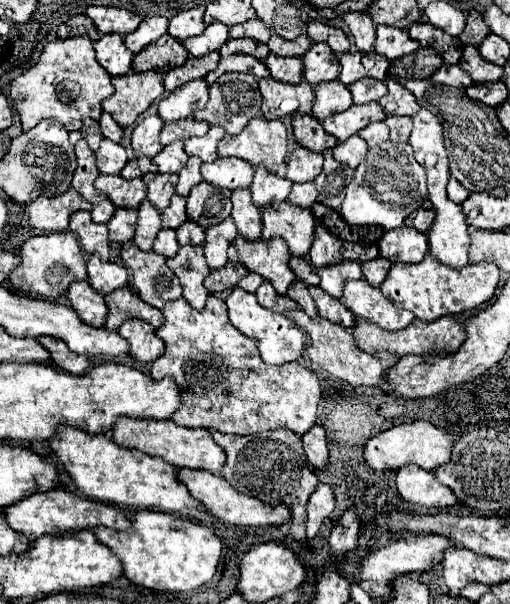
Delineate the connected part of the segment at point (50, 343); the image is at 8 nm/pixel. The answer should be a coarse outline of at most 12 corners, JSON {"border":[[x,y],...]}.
{"border":[[37,338],[51,360],[69,374],[83,374],[89,356],[65,348],[57,338]]}

